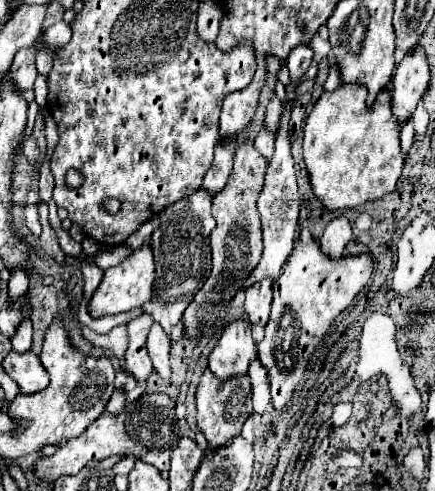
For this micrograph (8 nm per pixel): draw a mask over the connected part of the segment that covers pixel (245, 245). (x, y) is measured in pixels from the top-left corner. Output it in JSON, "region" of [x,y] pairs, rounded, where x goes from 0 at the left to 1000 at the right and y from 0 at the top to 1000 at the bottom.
{"region":[[[563,285],[540,305],[540,338],[513,387],[490,395],[490,444],[499,460],[485,489],[490,513],[490,550],[467,578],[467,587],[439,611],[439,623],[421,640],[425,672],[444,684],[457,676],[457,664],[494,656],[513,640],[513,623],[531,615],[536,591],[554,582],[554,570],[572,566],[582,542],[591,542],[600,525],[600,440],[591,428],[591,403],[605,379],[605,358],[614,346],[614,326],[595,314],[577,285]]]}

